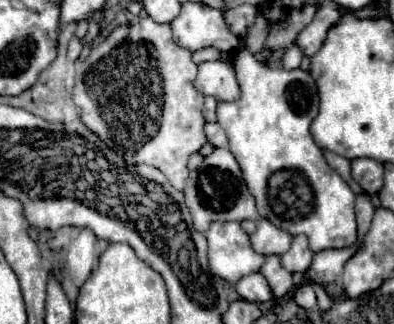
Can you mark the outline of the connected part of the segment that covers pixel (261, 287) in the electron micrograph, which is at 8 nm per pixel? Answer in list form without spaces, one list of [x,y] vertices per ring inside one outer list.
[[[261,273],[243,277],[235,287],[237,287],[237,293],[239,293],[243,299],[247,299],[247,301],[267,303],[267,301],[275,299],[275,295],[273,295],[267,279],[265,279]]]

